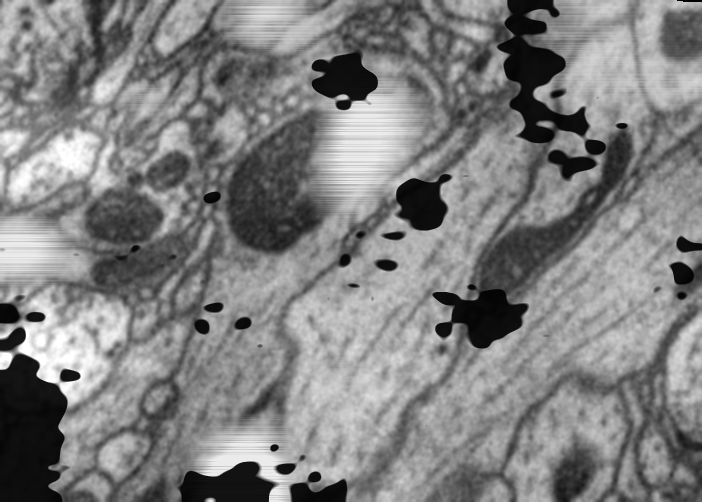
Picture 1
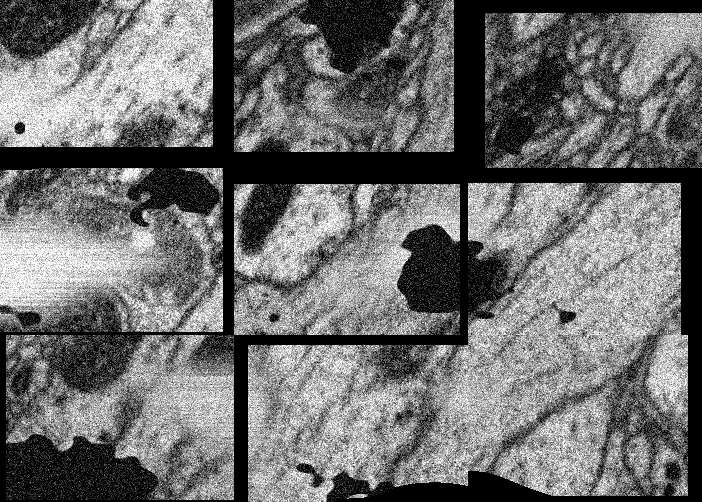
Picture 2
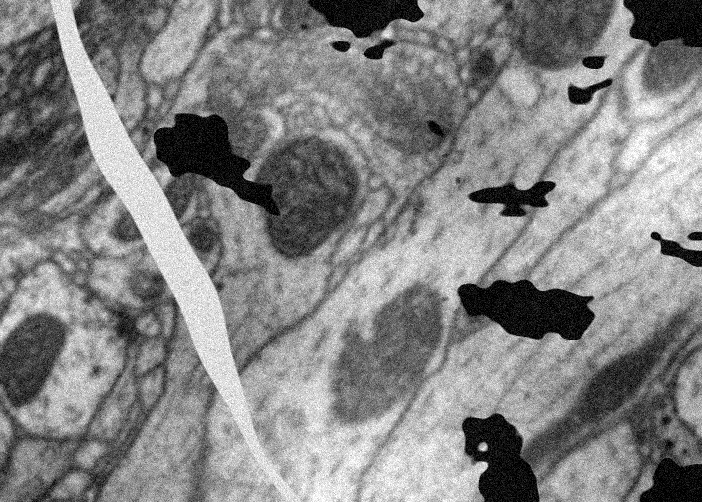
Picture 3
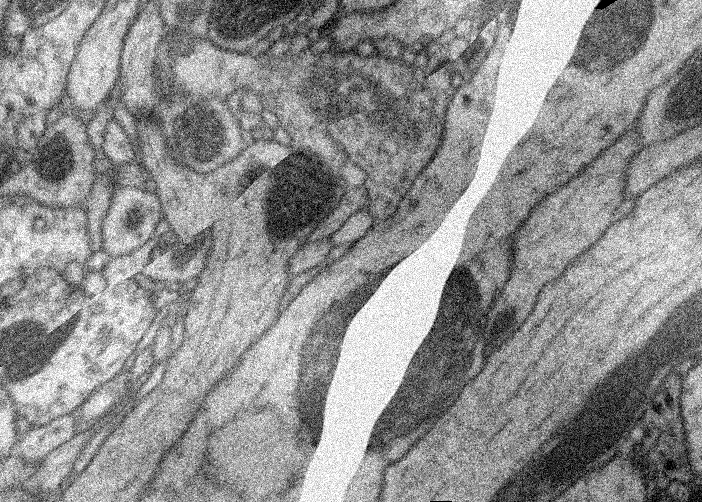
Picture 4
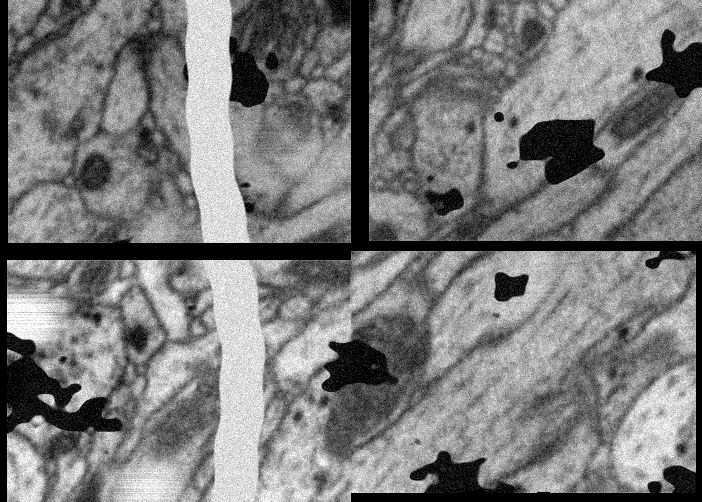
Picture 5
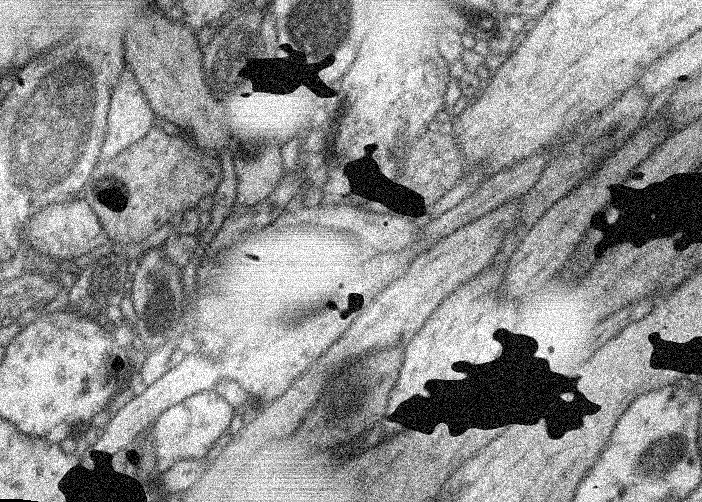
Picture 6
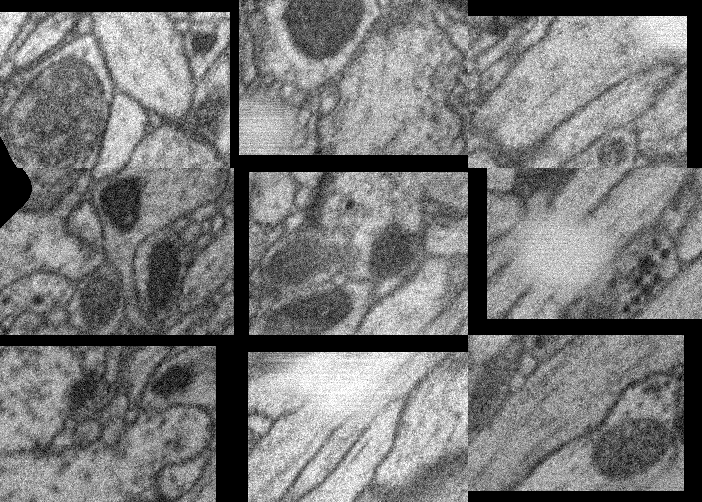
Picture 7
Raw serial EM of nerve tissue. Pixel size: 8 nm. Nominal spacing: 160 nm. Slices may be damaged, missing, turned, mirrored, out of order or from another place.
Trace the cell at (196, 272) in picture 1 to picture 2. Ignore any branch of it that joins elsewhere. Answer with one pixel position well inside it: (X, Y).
(407, 119)

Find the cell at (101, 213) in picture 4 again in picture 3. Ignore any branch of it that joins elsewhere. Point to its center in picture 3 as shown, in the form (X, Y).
(401, 101)

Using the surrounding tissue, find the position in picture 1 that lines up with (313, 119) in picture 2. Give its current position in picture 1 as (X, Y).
(98, 288)

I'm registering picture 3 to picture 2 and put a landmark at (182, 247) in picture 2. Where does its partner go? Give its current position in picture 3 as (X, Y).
(434, 91)

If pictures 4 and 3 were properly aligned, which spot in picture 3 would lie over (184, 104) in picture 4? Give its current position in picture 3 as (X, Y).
(246, 99)

